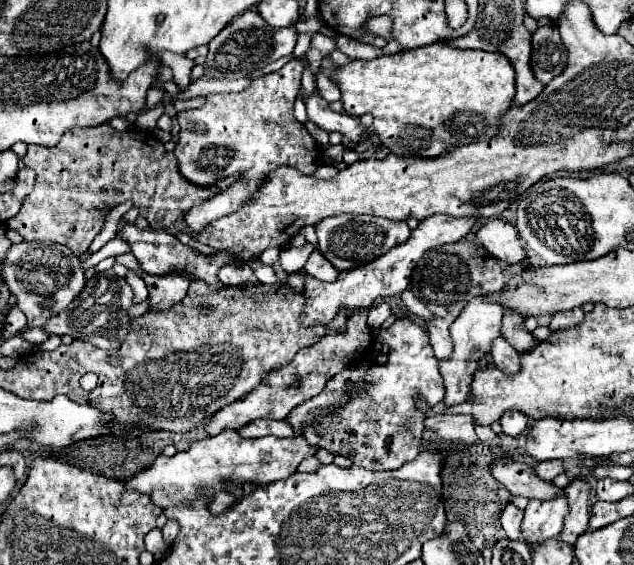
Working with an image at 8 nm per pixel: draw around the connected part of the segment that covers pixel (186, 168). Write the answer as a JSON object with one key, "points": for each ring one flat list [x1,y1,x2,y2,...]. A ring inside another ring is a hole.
{"points":[[289,60,281,70,255,78,251,86,239,94,211,94,203,108,183,110,177,114,181,132,173,152,183,178,205,188,239,174,237,182,233,182,227,190,185,212,185,222,191,232,199,234,205,226,209,226,209,222,247,206,269,172,281,166,295,168,307,176,317,170,321,164,317,144,307,128,293,116,293,104,301,86,301,72,303,62]]}

